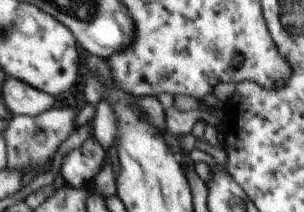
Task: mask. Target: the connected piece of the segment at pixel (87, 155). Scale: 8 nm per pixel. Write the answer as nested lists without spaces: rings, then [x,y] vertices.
[[[88,138],[79,149],[70,151],[64,157],[60,169],[66,185],[82,187],[84,182],[90,179],[91,174],[98,172],[96,159],[104,159],[104,151],[92,138]]]

